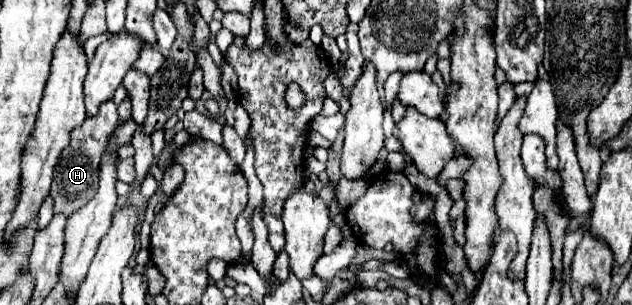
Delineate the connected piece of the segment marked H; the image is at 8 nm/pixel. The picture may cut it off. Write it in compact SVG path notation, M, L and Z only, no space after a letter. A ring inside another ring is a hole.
M108 100L108 102L104 102L104 106L100 106L96 118L86 118L84 126L80 126L78 130L72 130L72 142L60 156L60 162L56 164L56 174L52 180L50 196L54 198L54 214L60 212L64 216L70 216L96 194L100 160L102 160L102 154L106 152L112 132L118 126L118 120L120 118L116 112L116 104L112 100Z

